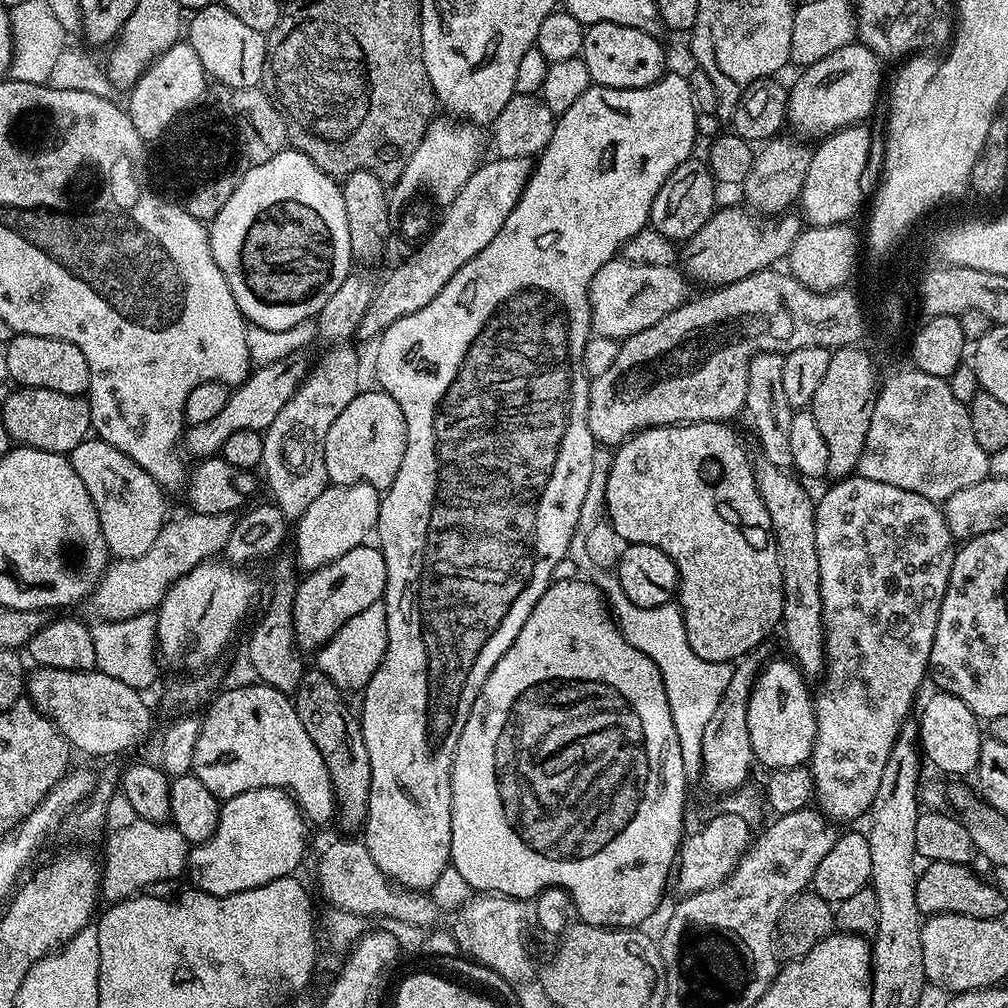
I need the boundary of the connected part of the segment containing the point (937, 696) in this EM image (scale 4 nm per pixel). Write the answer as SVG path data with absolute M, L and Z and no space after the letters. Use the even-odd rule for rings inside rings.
M933 691L933 696L924 704L918 719L918 743L922 749L922 756L940 772L945 772L952 778L964 778L967 774L975 773L978 766L978 754L982 739L981 721L962 702L962 698L954 698L949 692Z

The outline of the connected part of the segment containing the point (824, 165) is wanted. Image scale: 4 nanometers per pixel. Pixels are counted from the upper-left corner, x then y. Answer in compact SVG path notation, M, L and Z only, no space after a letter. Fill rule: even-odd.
M858 123L823 137L817 143L820 145L815 145L810 158L810 170L806 170L806 182L798 201L799 211L809 225L830 226L853 219L851 216L859 210L860 202L865 199L860 181L862 170L867 164L870 142L869 129L863 123Z

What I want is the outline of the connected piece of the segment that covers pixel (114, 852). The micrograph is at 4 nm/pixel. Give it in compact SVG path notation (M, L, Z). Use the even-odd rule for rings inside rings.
M134 818L112 833L102 856L101 895L116 903L145 891L148 886L182 876L187 869L190 845L171 824L161 825Z

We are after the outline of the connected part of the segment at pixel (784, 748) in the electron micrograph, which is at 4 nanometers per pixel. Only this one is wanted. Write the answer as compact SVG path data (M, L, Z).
M769 659L768 663L760 669L760 675L756 677L756 685L748 699L746 710L746 726L750 730L750 746L752 755L757 761L765 764L765 769L789 768L799 764L808 764L812 759L812 747L816 737L816 705L813 693L808 692L809 681L803 672L791 659Z

